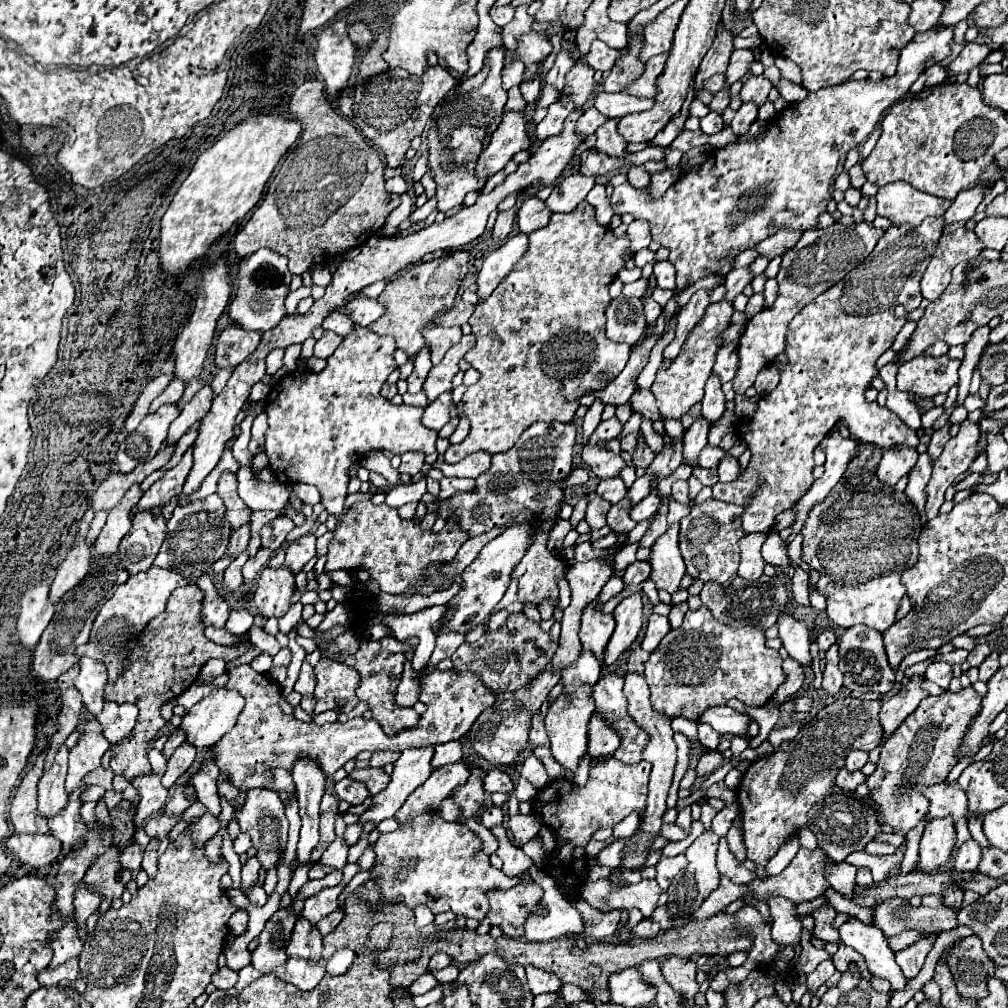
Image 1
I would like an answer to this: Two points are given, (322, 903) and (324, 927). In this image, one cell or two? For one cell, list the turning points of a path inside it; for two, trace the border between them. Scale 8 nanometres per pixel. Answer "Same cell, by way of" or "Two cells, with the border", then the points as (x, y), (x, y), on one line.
Two cells, with the border (316, 924), (317, 921), (320, 921), (323, 917), (327, 917), (329, 913), (333, 913), (333, 911), (336, 911), (339, 908)

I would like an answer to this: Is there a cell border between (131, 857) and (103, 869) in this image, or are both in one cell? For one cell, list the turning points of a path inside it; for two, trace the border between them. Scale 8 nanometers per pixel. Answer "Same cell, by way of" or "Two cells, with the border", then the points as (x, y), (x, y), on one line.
Two cells, with the border (121, 850), (120, 860), (122, 861), (123, 867), (129, 868), (132, 871), (133, 879)

